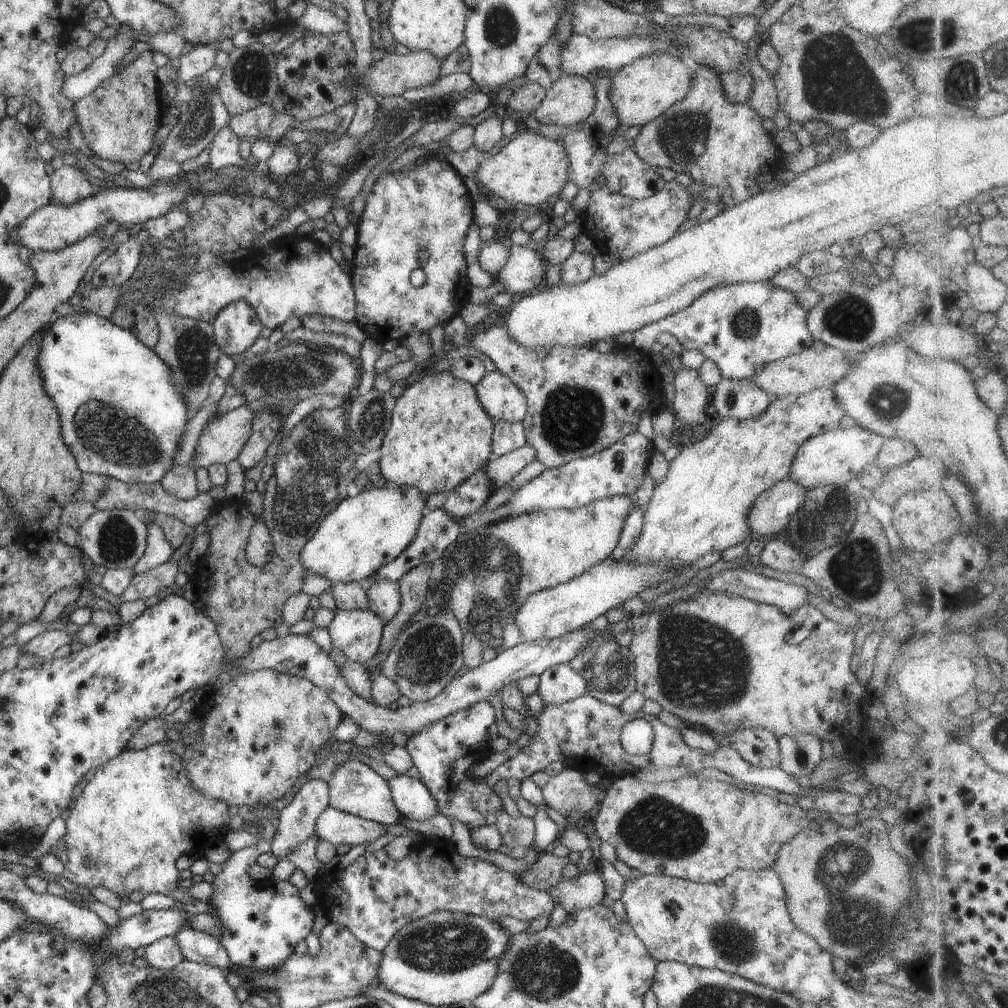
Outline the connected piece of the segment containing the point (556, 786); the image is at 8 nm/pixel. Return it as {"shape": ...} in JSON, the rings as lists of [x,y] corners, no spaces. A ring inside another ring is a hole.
{"shape":[[[563,767],[562,770],[548,778],[547,783],[541,787],[544,803],[567,819],[568,813],[575,809],[585,814],[598,802],[599,789],[588,786],[584,781],[584,774],[578,769]]]}

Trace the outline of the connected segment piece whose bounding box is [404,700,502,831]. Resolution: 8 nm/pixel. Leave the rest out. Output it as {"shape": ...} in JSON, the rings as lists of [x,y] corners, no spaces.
{"shape":[[[484,700],[445,716],[417,733],[408,734],[404,748],[420,774],[419,781],[435,800],[437,812],[454,818],[468,830],[495,823],[494,813],[502,809],[502,802],[479,778],[470,779],[466,770],[490,754],[486,742],[497,737],[492,707]]]}

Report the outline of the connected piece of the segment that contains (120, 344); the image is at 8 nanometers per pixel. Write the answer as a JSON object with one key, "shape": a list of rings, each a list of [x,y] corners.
{"shape":[[[82,313],[76,316],[59,317],[44,328],[44,336],[41,342],[41,354],[38,355],[38,368],[41,370],[41,378],[45,393],[53,400],[59,414],[62,440],[67,449],[75,458],[77,467],[81,473],[102,475],[105,478],[114,479],[126,484],[142,483],[149,485],[157,483],[172,468],[172,461],[179,447],[179,440],[184,434],[185,425],[188,422],[188,409],[184,396],[175,389],[172,383],[170,367],[157,354],[144,346],[129,331],[119,326],[112,325],[109,318],[99,317],[92,313]]]}

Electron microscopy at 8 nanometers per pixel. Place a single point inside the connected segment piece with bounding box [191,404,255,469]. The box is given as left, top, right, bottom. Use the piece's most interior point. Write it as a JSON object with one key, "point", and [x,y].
{"point":[221,440]}

